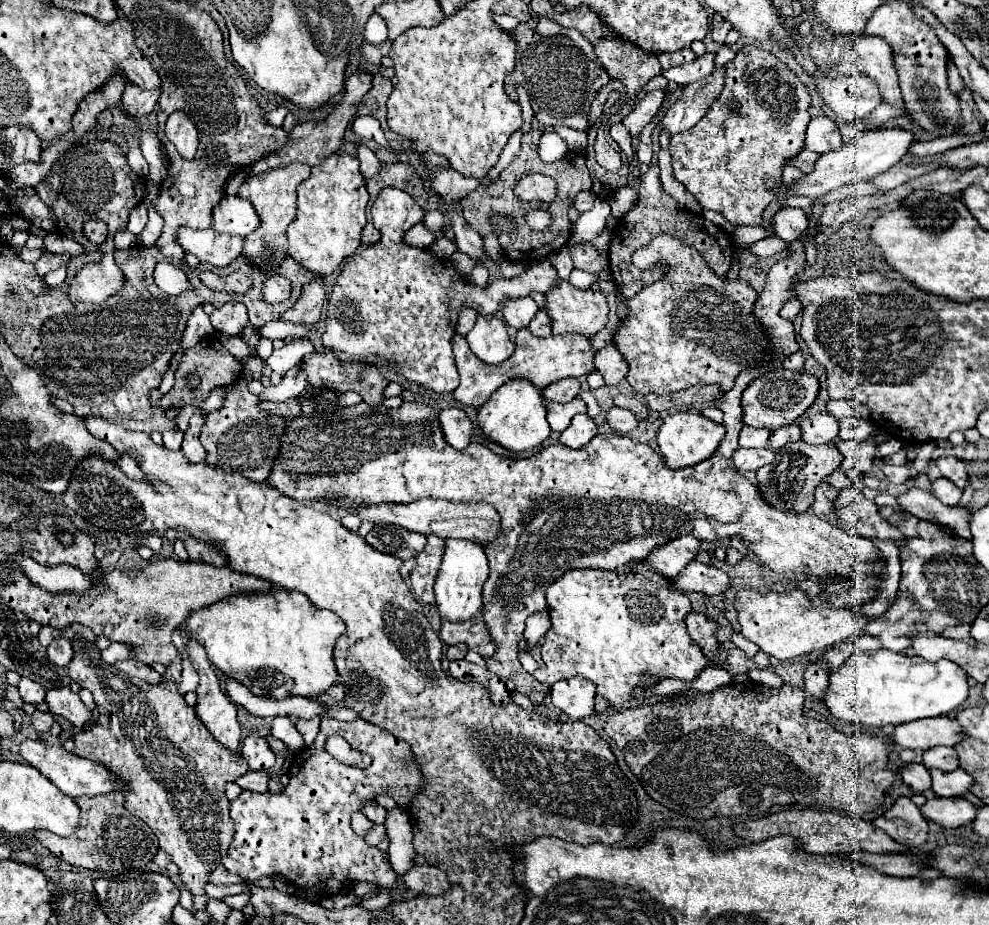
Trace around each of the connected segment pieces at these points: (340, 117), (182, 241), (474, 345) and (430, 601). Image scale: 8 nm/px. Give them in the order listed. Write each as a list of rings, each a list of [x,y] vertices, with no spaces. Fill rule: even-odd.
[[[365,67],[353,69],[351,75],[349,75],[347,81],[345,81],[345,93],[343,93],[341,103],[335,107],[335,111],[333,111],[325,121],[321,121],[321,123],[311,123],[311,121],[309,121],[309,123],[299,123],[299,125],[295,125],[295,129],[291,129],[289,141],[283,145],[283,149],[271,153],[271,155],[267,155],[267,157],[263,157],[263,159],[259,159],[259,161],[253,161],[253,163],[247,167],[247,171],[249,171],[249,173],[253,171],[255,175],[259,175],[259,173],[263,173],[263,171],[267,171],[267,169],[281,167],[283,163],[287,165],[287,163],[293,163],[293,161],[301,161],[301,163],[307,163],[307,165],[313,167],[313,165],[317,165],[317,155],[331,155],[331,153],[335,153],[335,151],[339,149],[339,145],[341,145],[341,139],[343,139],[343,133],[345,133],[349,121],[355,117],[355,113],[357,113],[357,109],[359,109],[359,105],[361,105],[363,95],[371,89],[371,79],[373,79],[373,75],[371,75],[369,69],[365,69]]]
[[[179,229],[179,245],[193,253],[201,263],[211,263],[215,267],[231,265],[243,251],[243,237],[239,235],[223,235],[209,229]]]
[[[479,315],[475,327],[467,333],[467,343],[475,357],[487,365],[501,365],[515,349],[505,323],[497,317]]]
[[[427,535],[427,545],[423,553],[415,557],[417,565],[411,571],[411,589],[417,595],[419,601],[427,605],[435,605],[435,595],[433,595],[433,583],[439,571],[439,563],[443,559],[443,539],[435,535]]]

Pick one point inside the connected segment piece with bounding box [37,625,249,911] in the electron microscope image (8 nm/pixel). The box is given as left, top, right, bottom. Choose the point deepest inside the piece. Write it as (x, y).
(176, 772)

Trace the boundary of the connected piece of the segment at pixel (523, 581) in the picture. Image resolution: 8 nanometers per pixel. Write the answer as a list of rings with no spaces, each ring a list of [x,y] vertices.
[[[767,361],[763,369],[743,369],[743,373],[739,373],[733,389],[715,401],[715,407],[723,411],[723,425],[727,429],[717,455],[685,469],[665,467],[657,453],[653,453],[647,445],[617,433],[597,435],[581,449],[555,443],[529,459],[499,457],[485,444],[477,442],[470,443],[470,449],[457,451],[445,443],[437,413],[425,403],[401,403],[397,409],[359,403],[355,407],[337,409],[335,413],[293,417],[291,425],[287,425],[287,433],[283,433],[283,445],[279,447],[279,457],[275,457],[267,483],[277,487],[287,497],[307,503],[323,501],[329,493],[333,493],[341,509],[371,507],[379,503],[411,503],[423,497],[461,503],[491,503],[501,515],[501,533],[493,543],[483,545],[491,567],[491,577],[483,585],[483,615],[493,641],[499,643],[499,649],[495,657],[487,659],[487,669],[501,679],[513,681],[517,693],[527,695],[533,705],[539,705],[549,695],[551,687],[541,685],[533,675],[521,669],[517,641],[523,639],[525,619],[547,609],[547,587],[571,569],[611,571],[627,565],[629,561],[641,561],[657,545],[663,545],[683,533],[691,533],[699,541],[719,541],[739,535],[745,547],[759,561],[763,561],[771,571],[783,573],[791,579],[805,577],[819,579],[823,583],[829,579],[851,579],[851,589],[829,597],[829,605],[835,609],[855,609],[857,605],[871,603],[879,597],[885,581],[885,557],[873,541],[853,537],[813,513],[795,515],[771,507],[759,495],[757,487],[733,467],[731,453],[739,447],[737,437],[743,427],[741,395],[757,375],[773,367],[777,365]]]

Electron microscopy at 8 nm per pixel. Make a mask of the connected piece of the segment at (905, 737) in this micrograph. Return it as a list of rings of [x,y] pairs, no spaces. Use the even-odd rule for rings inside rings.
[[[933,717],[895,727],[893,743],[903,749],[931,749],[937,745],[955,747],[963,741],[963,727],[951,717]]]

